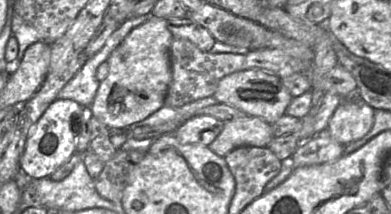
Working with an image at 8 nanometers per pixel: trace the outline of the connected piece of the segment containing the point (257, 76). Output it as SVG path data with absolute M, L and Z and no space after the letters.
M260 69L243 70L225 76L219 82L213 97L219 103L235 107L246 115L261 118L270 125L286 114L293 99L280 77Z

